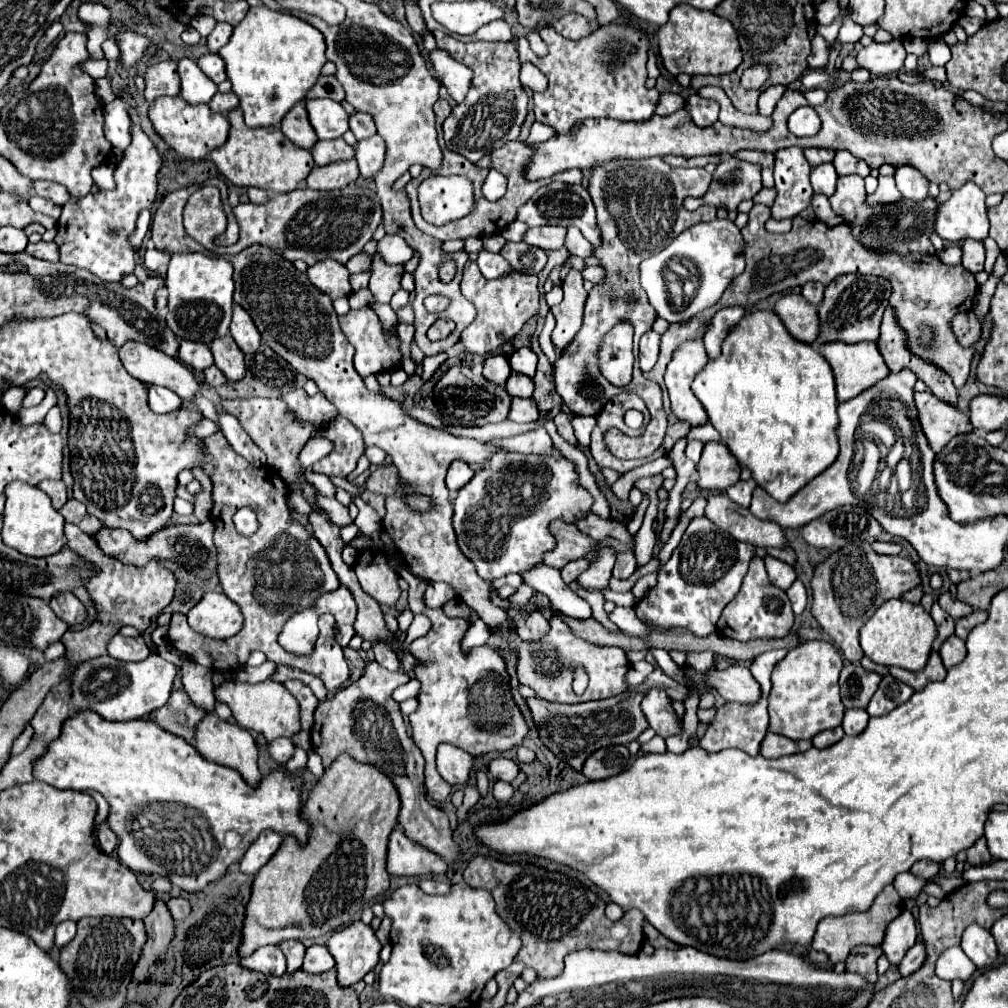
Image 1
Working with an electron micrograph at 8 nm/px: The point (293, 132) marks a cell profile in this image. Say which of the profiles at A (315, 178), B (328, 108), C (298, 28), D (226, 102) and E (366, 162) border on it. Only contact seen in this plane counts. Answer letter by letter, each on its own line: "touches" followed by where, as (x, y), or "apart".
A: apart
B: touches (310, 121)
C: touches (290, 110)
D: apart
E: apart

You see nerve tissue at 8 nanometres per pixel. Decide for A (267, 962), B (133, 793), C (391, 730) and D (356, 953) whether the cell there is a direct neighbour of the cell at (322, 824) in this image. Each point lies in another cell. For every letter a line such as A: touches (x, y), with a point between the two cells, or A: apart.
A: touches (259, 948)
B: touches (309, 832)
C: touches (380, 770)
D: touches (343, 926)

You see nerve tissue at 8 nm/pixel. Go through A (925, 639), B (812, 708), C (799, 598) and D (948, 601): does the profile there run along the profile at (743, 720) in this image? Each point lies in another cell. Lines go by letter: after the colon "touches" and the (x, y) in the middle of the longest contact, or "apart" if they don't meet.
A: apart
B: touches (768, 715)
C: apart
D: apart

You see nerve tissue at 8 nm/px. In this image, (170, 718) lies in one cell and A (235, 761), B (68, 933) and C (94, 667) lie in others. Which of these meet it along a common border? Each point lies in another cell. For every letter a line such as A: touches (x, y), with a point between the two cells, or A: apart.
A: touches (196, 725)
B: apart
C: touches (161, 706)

